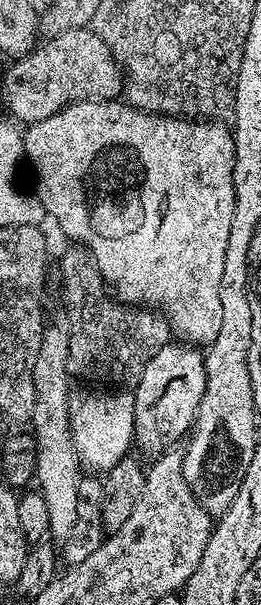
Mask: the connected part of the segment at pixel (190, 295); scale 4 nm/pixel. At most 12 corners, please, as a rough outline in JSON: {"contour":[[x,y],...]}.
{"contour":[[72,103],[35,198],[120,302],[222,326],[234,137]]}

